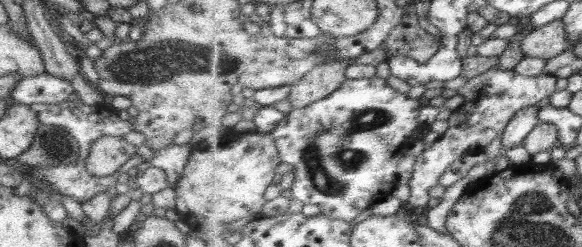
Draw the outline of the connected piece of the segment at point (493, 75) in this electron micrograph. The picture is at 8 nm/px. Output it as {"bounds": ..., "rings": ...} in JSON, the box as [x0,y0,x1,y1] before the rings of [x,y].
{"bounds":[409,64,558,208],"rings":[[[499,64],[460,88],[459,95],[465,99],[465,104],[453,113],[449,130],[442,137],[435,138],[431,149],[416,158],[415,172],[409,181],[412,187],[409,203],[414,208],[426,207],[430,203],[430,187],[440,185],[440,177],[454,161],[471,153],[484,153],[486,145],[492,145],[498,137],[502,139],[516,115],[538,106],[542,99],[551,99],[558,92],[558,79],[556,74],[528,77],[516,70],[503,70]]]}

